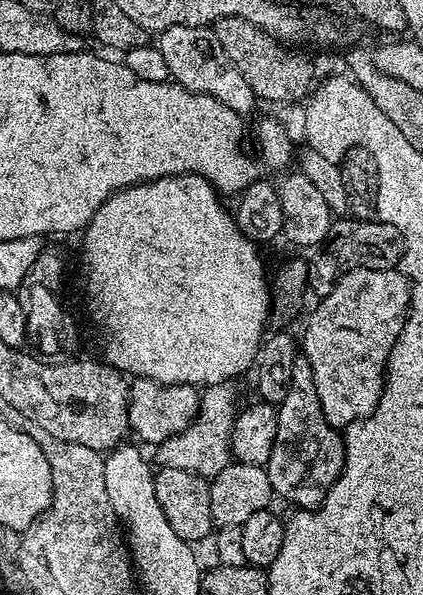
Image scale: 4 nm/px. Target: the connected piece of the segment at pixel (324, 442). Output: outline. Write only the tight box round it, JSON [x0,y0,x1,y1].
[263,356,345,510]

